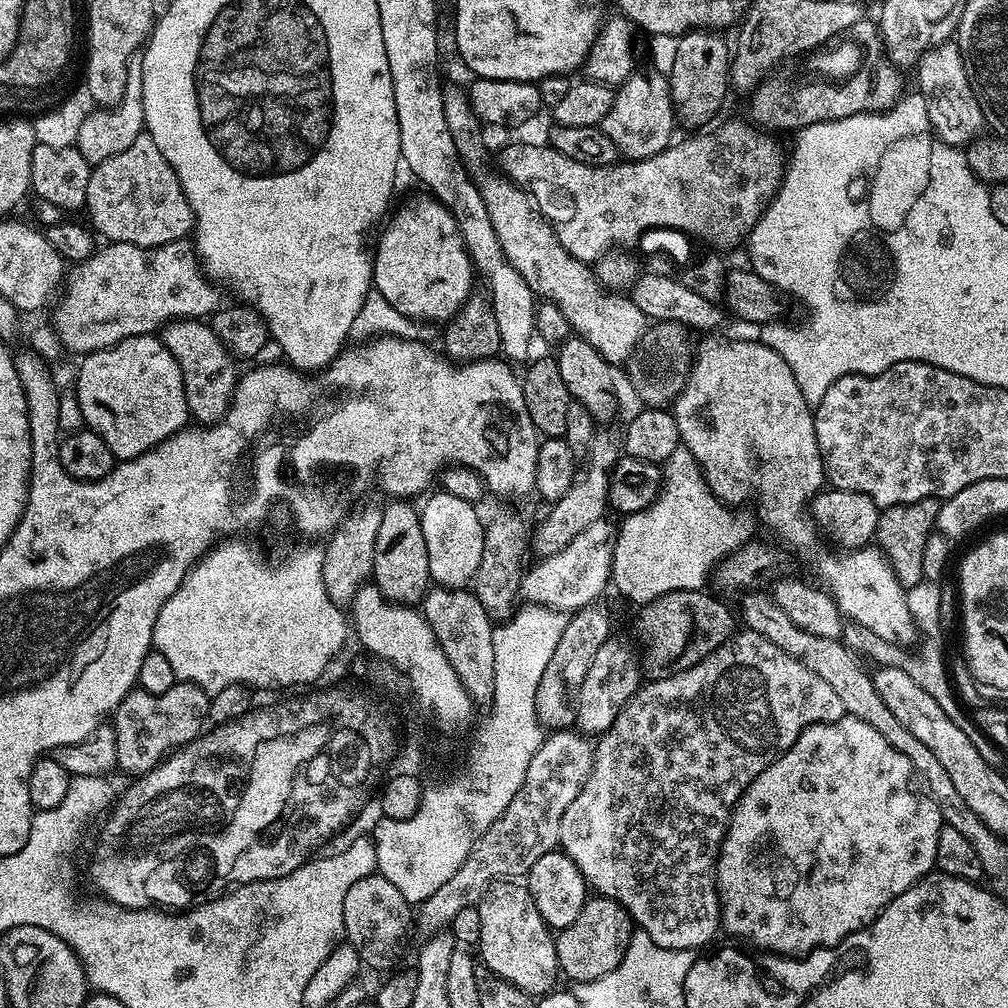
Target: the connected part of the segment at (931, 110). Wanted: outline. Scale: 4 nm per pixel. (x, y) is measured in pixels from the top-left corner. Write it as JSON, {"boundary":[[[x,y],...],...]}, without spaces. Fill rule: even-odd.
{"boundary":[[[952,42],[932,48],[920,60],[918,65],[919,72],[920,88],[918,88],[918,92],[919,95],[928,99],[928,117],[936,135],[946,144],[953,146],[971,145],[981,135],[979,132],[985,131],[986,125],[982,114],[982,106],[978,106],[978,98],[970,86],[970,78],[966,74],[966,66],[964,65],[964,55],[960,53],[960,49]]]}

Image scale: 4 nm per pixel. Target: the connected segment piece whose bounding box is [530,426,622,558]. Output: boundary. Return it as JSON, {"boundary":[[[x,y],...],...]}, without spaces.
{"boundary":[[[597,427],[594,438],[590,442],[590,450],[582,467],[572,478],[572,484],[562,494],[560,500],[551,505],[552,508],[545,514],[544,520],[540,521],[530,536],[530,548],[535,552],[535,557],[541,558],[554,555],[562,548],[568,546],[576,535],[588,528],[592,522],[605,519],[609,511],[608,491],[610,490],[610,474],[614,466],[620,461],[622,455],[622,436],[619,431],[612,428]]]}

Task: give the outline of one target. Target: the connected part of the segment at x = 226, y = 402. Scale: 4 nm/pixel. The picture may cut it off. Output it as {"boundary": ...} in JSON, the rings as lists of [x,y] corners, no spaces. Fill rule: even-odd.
{"boundary":[[[203,319],[175,320],[164,325],[162,339],[166,350],[170,350],[174,362],[178,362],[182,370],[189,417],[200,426],[211,426],[223,419],[228,413],[228,407],[232,405],[232,396],[236,393],[237,361],[220,341],[211,323]]]}

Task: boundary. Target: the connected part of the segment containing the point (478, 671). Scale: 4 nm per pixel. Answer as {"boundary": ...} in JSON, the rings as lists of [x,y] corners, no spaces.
{"boundary":[[[432,586],[424,593],[422,611],[428,619],[430,630],[434,630],[434,638],[438,638],[438,646],[442,646],[450,666],[454,666],[454,674],[458,674],[469,695],[478,702],[491,701],[494,686],[494,620],[482,602],[467,587]]]}

